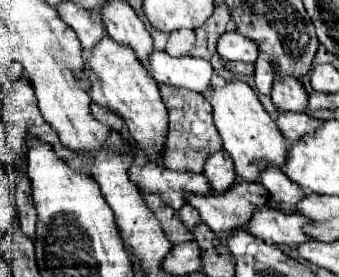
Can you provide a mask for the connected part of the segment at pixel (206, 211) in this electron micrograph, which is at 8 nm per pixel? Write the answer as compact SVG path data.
M240 182L226 192L198 196L190 194L188 204L200 210L202 220L214 234L222 236L232 230L240 230L252 218L252 214L268 204L268 190L262 184Z

